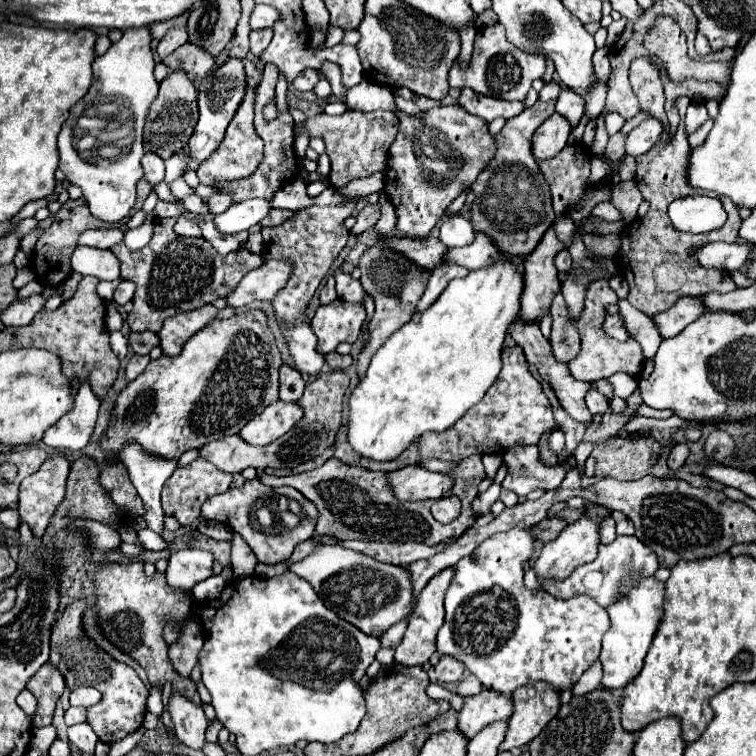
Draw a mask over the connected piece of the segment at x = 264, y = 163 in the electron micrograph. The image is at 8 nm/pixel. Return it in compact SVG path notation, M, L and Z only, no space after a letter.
M266 65L262 79L260 79L260 85L256 87L256 103L254 103L254 129L260 135L260 139L264 141L264 159L260 161L258 169L250 177L244 177L244 179L216 181L214 183L214 187L220 193L226 193L232 197L232 203L246 201L252 197L262 197L262 199L270 201L278 189L282 189L286 183L296 179L300 173L300 161L298 161L296 151L294 151L294 121L292 121L292 117L288 113L282 113L276 121L270 121L270 123L262 119L262 107L276 97L276 93L274 93L276 81L278 81L276 69L272 69L272 65Z

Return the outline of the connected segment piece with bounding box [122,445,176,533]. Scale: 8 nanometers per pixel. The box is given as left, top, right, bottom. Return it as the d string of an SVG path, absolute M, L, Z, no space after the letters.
M124 445L122 461L130 473L130 481L134 483L138 495L146 507L146 523L152 531L162 533L164 529L164 513L160 505L160 489L164 481L176 469L176 461L160 461L158 457L144 457L138 445Z

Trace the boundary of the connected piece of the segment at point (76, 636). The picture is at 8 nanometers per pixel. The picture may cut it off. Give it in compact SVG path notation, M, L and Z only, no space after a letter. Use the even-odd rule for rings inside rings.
M74 601L64 611L64 615L58 617L58 621L52 629L50 663L60 669L70 691L76 687L88 685L102 693L100 703L88 707L88 723L92 725L92 729L100 737L100 741L114 743L142 727L144 713L146 713L148 687L140 681L140 677L136 675L134 669L130 669L124 663L114 661L106 651L96 647L96 643L84 635L82 613L84 613L84 601Z

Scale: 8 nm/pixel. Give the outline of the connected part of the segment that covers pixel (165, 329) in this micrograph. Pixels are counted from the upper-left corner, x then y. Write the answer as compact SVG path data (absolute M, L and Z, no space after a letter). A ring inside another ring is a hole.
M204 305L200 309L188 311L188 313L178 313L176 317L170 317L168 321L164 321L158 339L160 339L160 349L162 355L168 357L176 357L182 349L182 345L188 341L188 337L192 337L192 333L196 333L198 329L202 329L204 325L208 325L208 321L212 321L214 317L232 317L236 311L226 307L226 309L216 309L212 305Z

